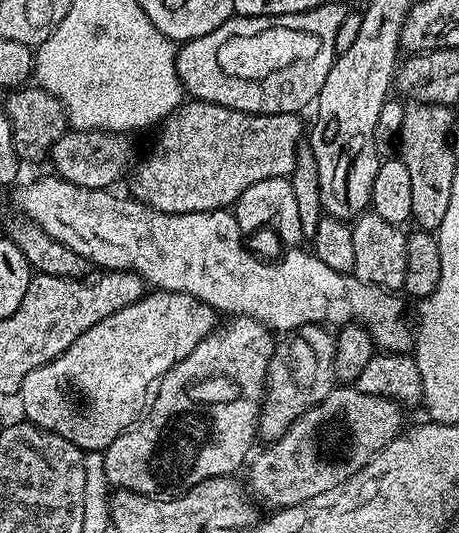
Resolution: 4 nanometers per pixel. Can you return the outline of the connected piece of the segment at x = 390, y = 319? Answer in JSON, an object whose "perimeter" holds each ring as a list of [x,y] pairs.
{"perimeter":[[[48,175],[49,177],[41,177],[38,181],[33,181],[25,189],[25,194],[21,197],[20,212],[24,216],[29,217],[35,223],[39,223],[39,227],[43,227],[43,231],[47,231],[47,235],[51,235],[51,239],[59,239],[59,243],[63,243],[67,247],[71,247],[71,251],[75,251],[75,255],[83,255],[83,259],[89,262],[90,266],[96,267],[101,271],[112,271],[115,269],[123,269],[131,273],[137,273],[146,286],[152,287],[157,291],[167,293],[186,293],[195,299],[199,299],[203,303],[207,303],[211,308],[217,310],[221,315],[240,315],[243,317],[251,317],[268,325],[270,330],[292,331],[303,327],[304,325],[323,325],[326,327],[340,327],[342,325],[359,324],[366,326],[369,330],[369,338],[372,339],[374,346],[378,350],[387,353],[409,353],[415,345],[415,333],[411,328],[411,321],[405,318],[405,305],[400,301],[396,292],[388,289],[380,289],[371,283],[363,283],[358,277],[346,275],[339,271],[331,271],[331,267],[327,267],[327,263],[323,263],[314,253],[306,251],[301,247],[289,247],[284,250],[278,261],[260,261],[251,250],[245,249],[246,238],[241,232],[239,223],[232,212],[224,209],[216,209],[210,213],[164,213],[163,211],[155,211],[149,205],[143,204],[141,201],[134,199],[132,196],[116,197],[113,191],[109,189],[88,189],[87,187],[79,187],[75,183],[65,181],[56,175]]]}

